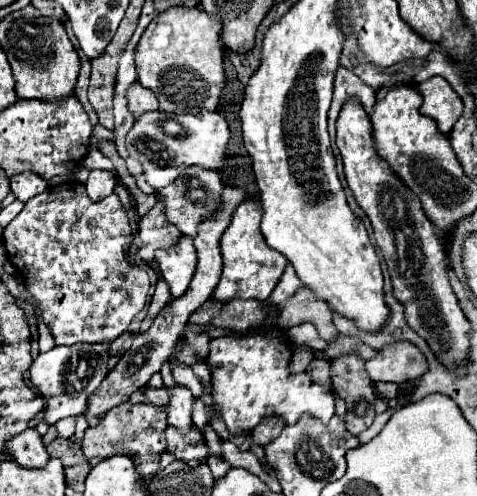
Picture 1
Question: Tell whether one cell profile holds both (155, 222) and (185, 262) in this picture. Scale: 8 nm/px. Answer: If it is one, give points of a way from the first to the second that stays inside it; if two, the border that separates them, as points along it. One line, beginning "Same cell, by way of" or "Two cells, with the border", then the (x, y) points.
Two cells, with the border (154, 260), (158, 250), (173, 247), (173, 245), (179, 242), (182, 235)

